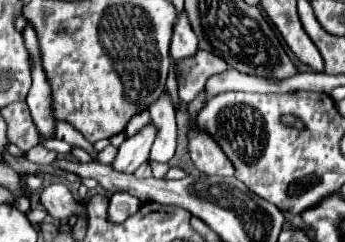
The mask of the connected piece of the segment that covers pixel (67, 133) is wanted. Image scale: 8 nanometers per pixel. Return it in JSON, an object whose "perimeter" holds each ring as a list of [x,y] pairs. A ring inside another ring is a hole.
{"perimeter":[[[58,122],[56,124],[56,138],[64,140],[64,142],[68,142],[72,146],[78,146],[78,148],[86,150],[92,158],[98,158],[98,150],[92,144],[88,144],[88,140],[80,132],[76,132],[70,124],[66,124],[66,122]]]}

